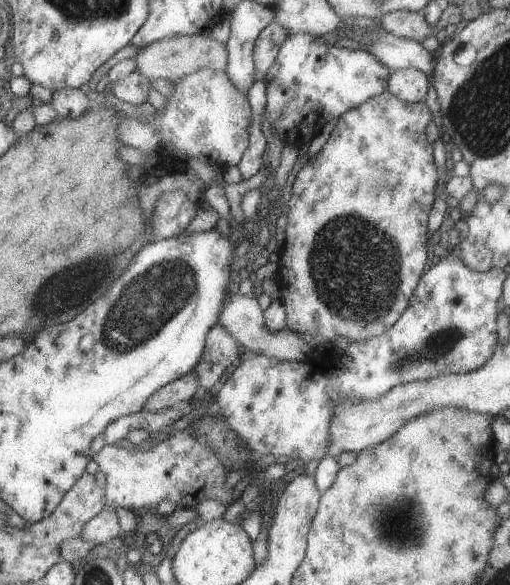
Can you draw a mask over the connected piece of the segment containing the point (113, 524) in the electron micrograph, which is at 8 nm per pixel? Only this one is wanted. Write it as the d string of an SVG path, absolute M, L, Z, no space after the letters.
M106 506L100 513L97 513L95 517L85 523L79 538L99 545L109 542L122 533L119 519L115 515L115 508Z

